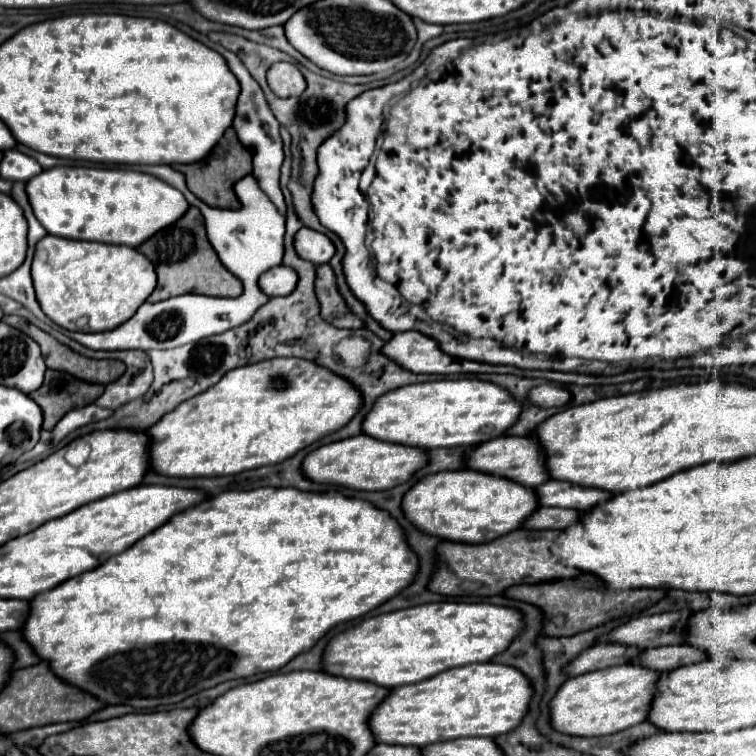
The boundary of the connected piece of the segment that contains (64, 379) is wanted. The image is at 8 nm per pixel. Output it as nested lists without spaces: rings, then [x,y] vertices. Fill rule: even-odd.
[[[47,370],[43,386],[31,394],[43,410],[43,430],[51,430],[69,410],[93,404],[103,394],[103,388],[105,386],[77,380],[67,372]]]

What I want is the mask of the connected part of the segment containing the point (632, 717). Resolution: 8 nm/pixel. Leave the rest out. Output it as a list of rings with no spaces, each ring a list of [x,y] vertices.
[[[621,664],[567,678],[567,682],[561,684],[557,694],[549,702],[551,726],[561,734],[583,738],[607,736],[631,728],[647,718],[659,676],[661,672],[657,670],[647,670],[635,664]]]

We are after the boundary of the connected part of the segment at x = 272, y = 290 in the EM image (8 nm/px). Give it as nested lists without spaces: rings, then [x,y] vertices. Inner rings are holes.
[[[275,266],[261,274],[259,288],[267,296],[287,296],[297,286],[295,270],[289,270],[289,266]]]

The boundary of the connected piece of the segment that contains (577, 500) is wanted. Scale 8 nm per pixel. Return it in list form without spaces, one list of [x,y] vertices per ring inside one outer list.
[[[549,480],[543,486],[535,488],[537,506],[557,506],[557,508],[571,508],[571,510],[589,510],[589,506],[595,506],[607,498],[611,498],[609,492],[597,490],[597,488],[583,488],[569,482],[555,482]]]

